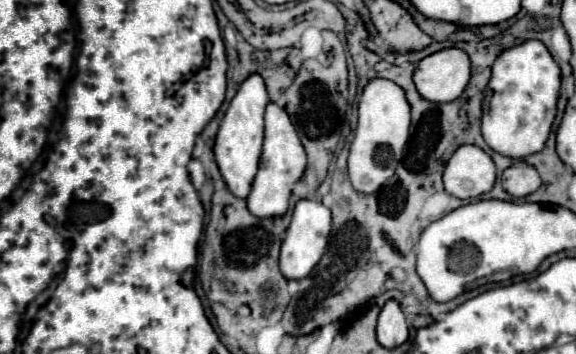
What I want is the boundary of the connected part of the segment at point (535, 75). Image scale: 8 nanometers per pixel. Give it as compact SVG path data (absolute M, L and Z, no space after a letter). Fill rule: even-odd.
M525 40L503 50L493 64L491 80L483 92L481 130L485 142L495 152L511 158L525 158L543 150L557 114L559 86L559 64L541 40Z

